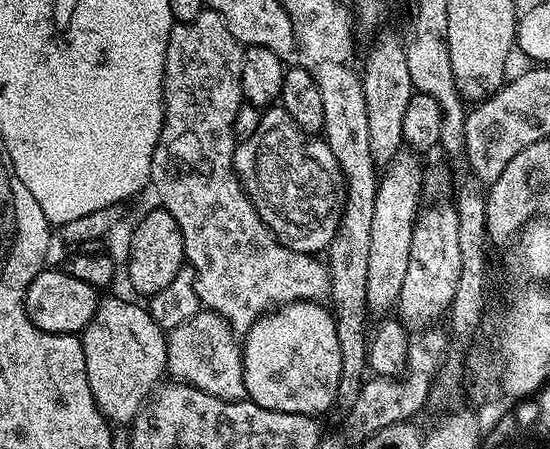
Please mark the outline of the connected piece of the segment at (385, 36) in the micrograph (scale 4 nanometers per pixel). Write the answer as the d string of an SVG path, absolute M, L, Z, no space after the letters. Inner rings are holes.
M384 31L377 37L374 45L371 47L364 67L362 65L361 79L366 100L366 119L369 122L370 130L370 153L372 160L380 167L387 166L389 161L394 159L403 148L403 114L406 113L410 97L416 91L413 81L410 79L410 69L407 68L405 53L406 47L403 40L401 39L400 41L399 37L392 31Z

